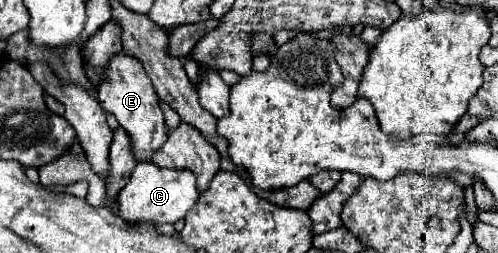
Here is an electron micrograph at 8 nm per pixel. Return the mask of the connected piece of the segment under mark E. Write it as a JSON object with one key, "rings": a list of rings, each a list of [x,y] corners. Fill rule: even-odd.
{"rings":[[[116,54],[110,62],[106,72],[106,80],[98,86],[96,98],[100,100],[102,108],[108,114],[114,114],[120,128],[124,128],[126,134],[130,134],[130,148],[134,148],[134,160],[136,162],[150,162],[154,152],[166,142],[168,128],[164,124],[164,114],[158,106],[158,96],[154,92],[154,86],[150,84],[150,78],[146,76],[142,64],[126,54]]]}

